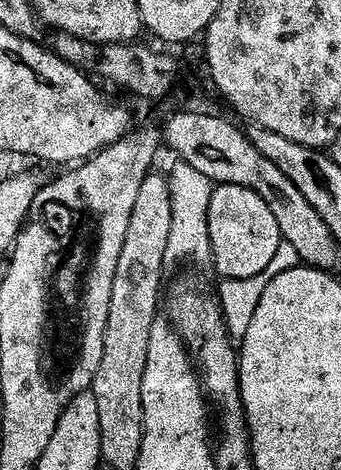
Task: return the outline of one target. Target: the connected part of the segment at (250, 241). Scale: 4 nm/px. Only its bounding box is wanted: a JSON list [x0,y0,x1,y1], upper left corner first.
[208,185,282,279]

